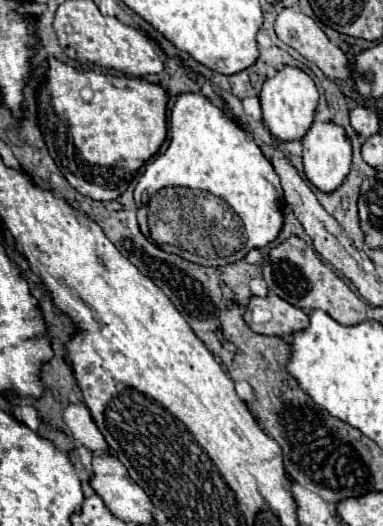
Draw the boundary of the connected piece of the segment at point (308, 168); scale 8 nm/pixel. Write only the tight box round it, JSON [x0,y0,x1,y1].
[303,120,351,194]

